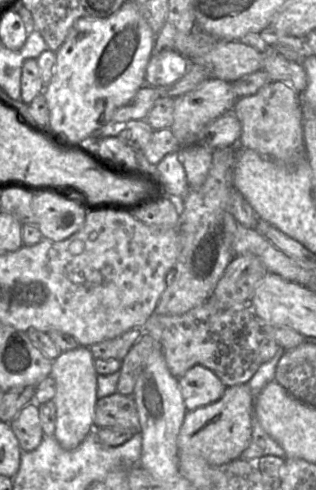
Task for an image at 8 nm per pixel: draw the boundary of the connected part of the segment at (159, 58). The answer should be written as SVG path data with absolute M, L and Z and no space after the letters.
M163 50L151 56L145 71L148 86L163 86L175 83L184 76L189 60L175 50Z

